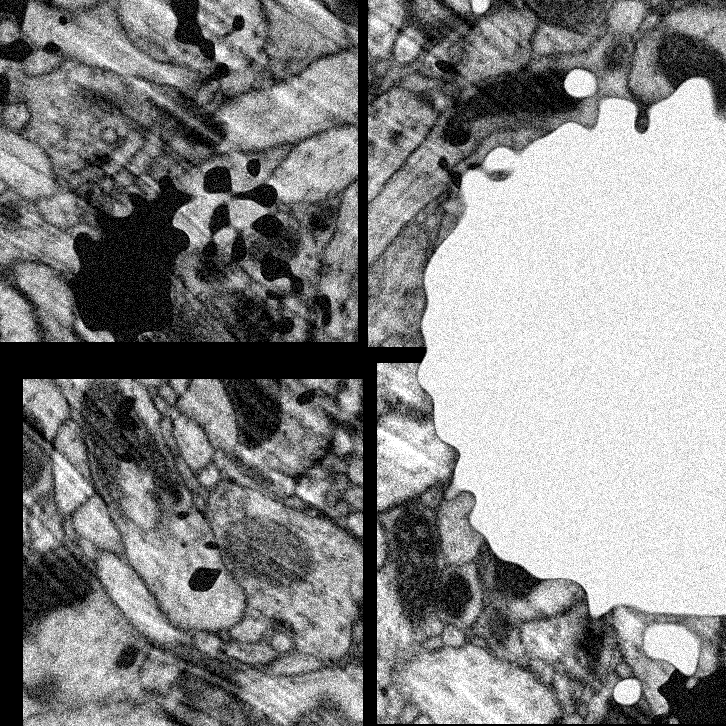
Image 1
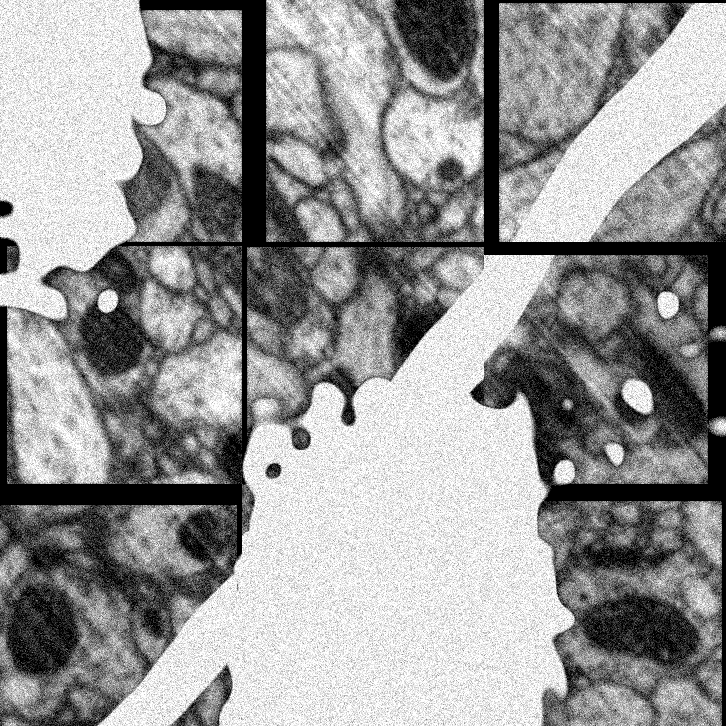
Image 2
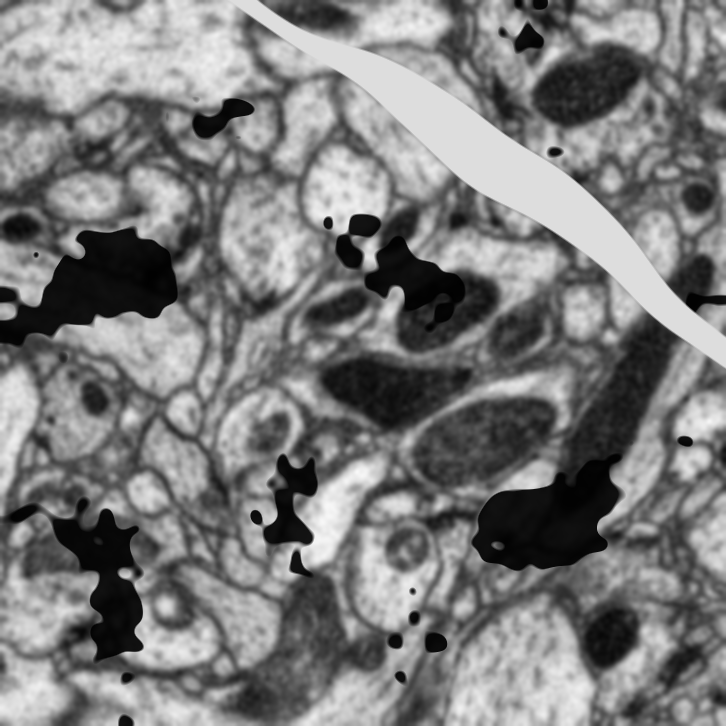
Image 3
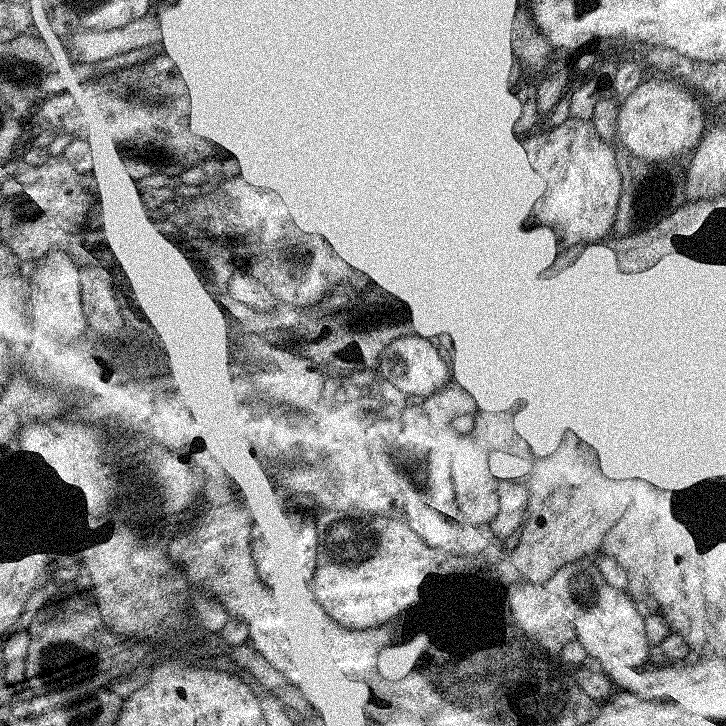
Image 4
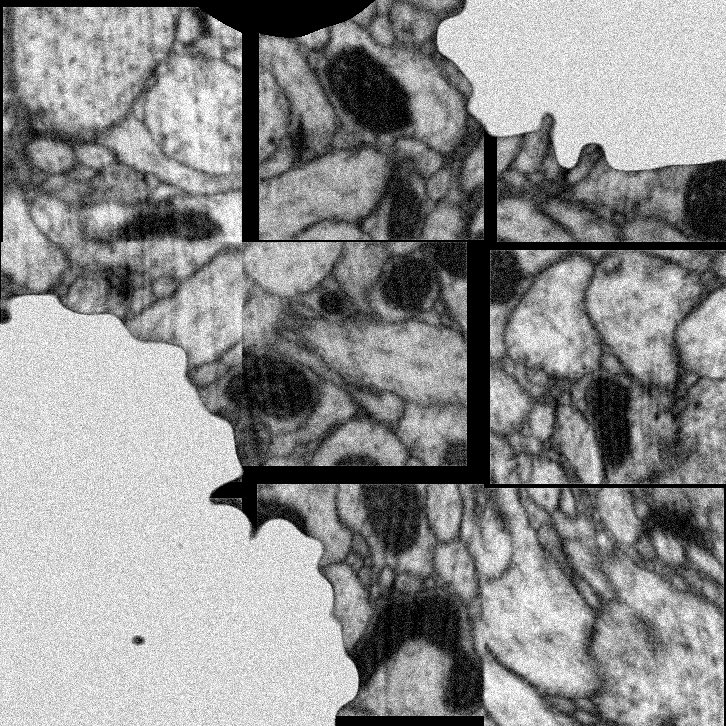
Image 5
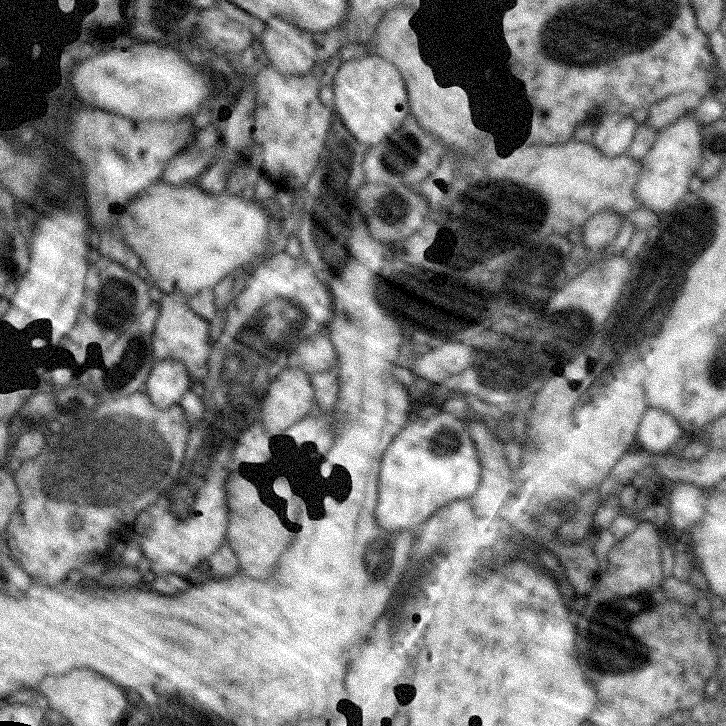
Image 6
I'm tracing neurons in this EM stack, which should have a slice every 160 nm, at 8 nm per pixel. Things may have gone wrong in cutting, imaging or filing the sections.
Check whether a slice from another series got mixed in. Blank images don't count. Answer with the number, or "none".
none

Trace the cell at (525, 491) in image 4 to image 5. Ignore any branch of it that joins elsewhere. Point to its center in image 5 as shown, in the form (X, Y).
(451, 563)

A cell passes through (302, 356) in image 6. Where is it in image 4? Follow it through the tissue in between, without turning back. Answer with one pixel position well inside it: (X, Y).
(455, 407)

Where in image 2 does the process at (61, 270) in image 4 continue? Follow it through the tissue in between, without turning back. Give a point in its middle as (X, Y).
(710, 525)

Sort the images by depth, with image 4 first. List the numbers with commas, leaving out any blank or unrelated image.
4, 3, 6, 2, 1, 5

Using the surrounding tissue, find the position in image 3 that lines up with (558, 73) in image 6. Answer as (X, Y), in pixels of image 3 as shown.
(562, 129)

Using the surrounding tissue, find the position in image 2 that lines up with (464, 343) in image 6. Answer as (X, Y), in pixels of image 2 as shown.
(445, 291)

